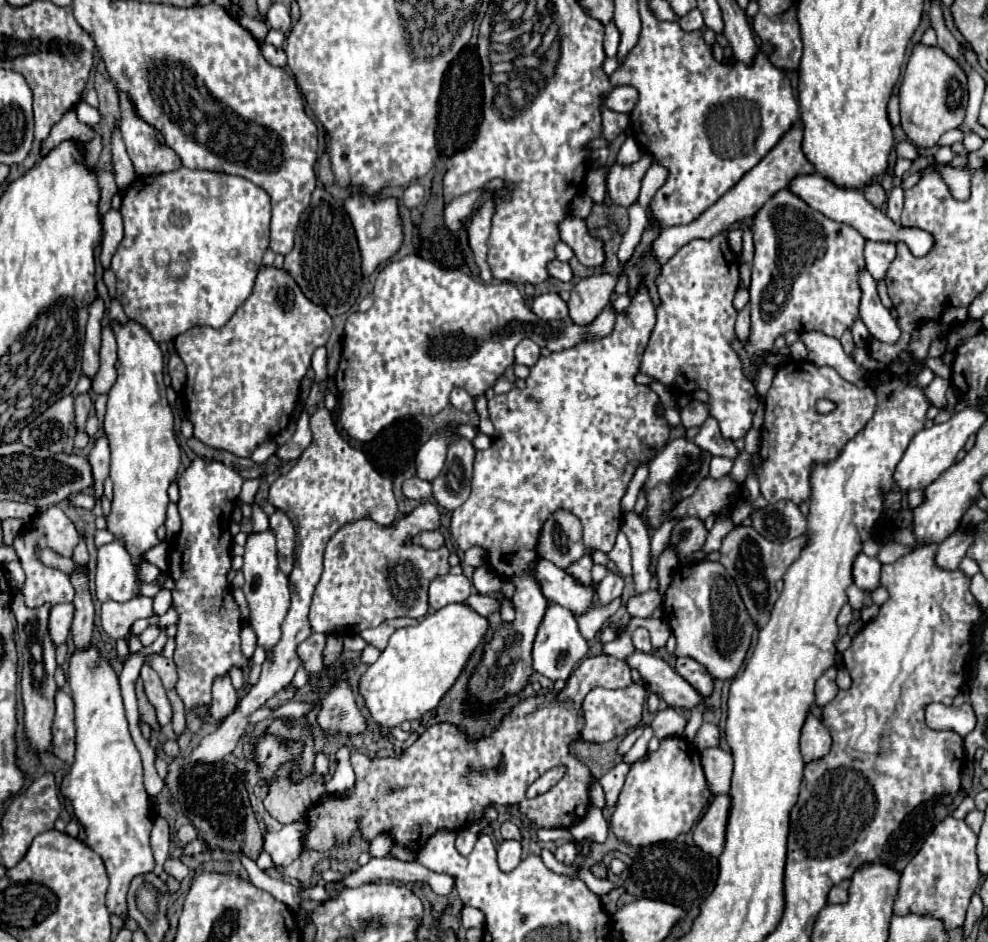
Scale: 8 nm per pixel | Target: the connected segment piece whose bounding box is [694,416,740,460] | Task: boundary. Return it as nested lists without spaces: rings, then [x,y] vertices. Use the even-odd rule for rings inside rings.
[[[711,416],[700,426],[694,443],[698,444],[704,451],[710,452],[712,456],[726,457],[730,460],[736,460],[740,456],[740,450],[734,446],[734,442],[724,440],[720,436],[718,422]]]

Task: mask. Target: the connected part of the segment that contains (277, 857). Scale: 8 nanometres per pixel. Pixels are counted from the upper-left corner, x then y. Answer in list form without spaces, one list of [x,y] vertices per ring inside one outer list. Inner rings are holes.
[[[304,822],[286,824],[280,832],[264,832],[264,852],[272,856],[276,868],[290,866],[302,848],[302,836],[306,832]]]

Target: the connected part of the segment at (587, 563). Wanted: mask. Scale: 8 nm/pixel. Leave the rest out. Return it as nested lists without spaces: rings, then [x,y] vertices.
[[[582,556],[578,562],[572,562],[564,572],[574,576],[582,586],[590,586],[592,584],[590,570],[592,570],[592,558],[590,556]]]

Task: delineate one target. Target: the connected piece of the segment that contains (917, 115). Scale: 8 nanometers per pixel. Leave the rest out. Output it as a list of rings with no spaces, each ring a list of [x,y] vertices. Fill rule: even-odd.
[[[922,44],[914,46],[898,96],[900,114],[904,116],[904,132],[918,148],[938,146],[938,140],[944,132],[960,128],[964,124],[968,106],[966,74],[940,48],[928,48]]]

